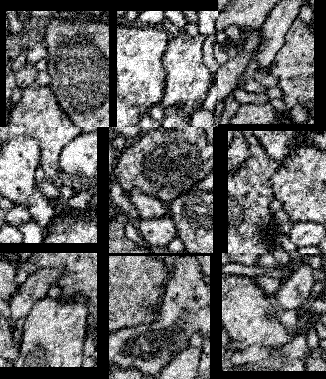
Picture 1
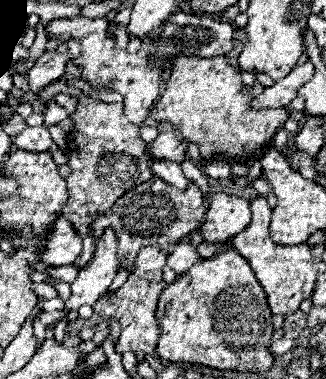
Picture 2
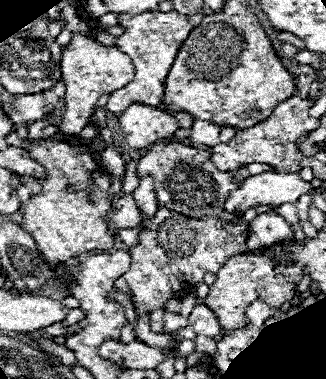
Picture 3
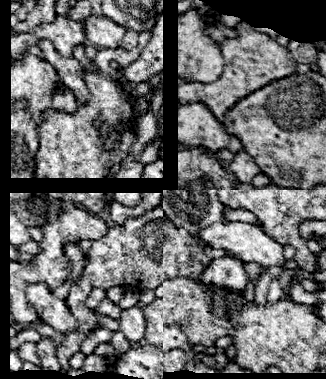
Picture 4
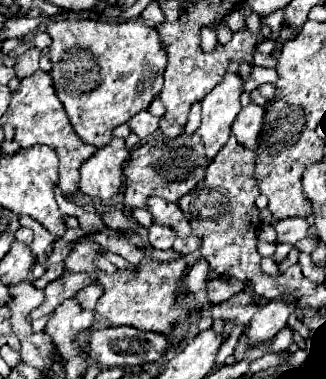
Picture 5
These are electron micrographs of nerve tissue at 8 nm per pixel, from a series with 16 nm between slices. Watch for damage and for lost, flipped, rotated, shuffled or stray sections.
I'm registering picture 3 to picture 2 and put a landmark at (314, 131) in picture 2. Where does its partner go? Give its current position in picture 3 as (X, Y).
(23, 108)

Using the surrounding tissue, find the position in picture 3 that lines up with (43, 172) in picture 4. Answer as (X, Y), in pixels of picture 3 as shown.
(52, 258)

